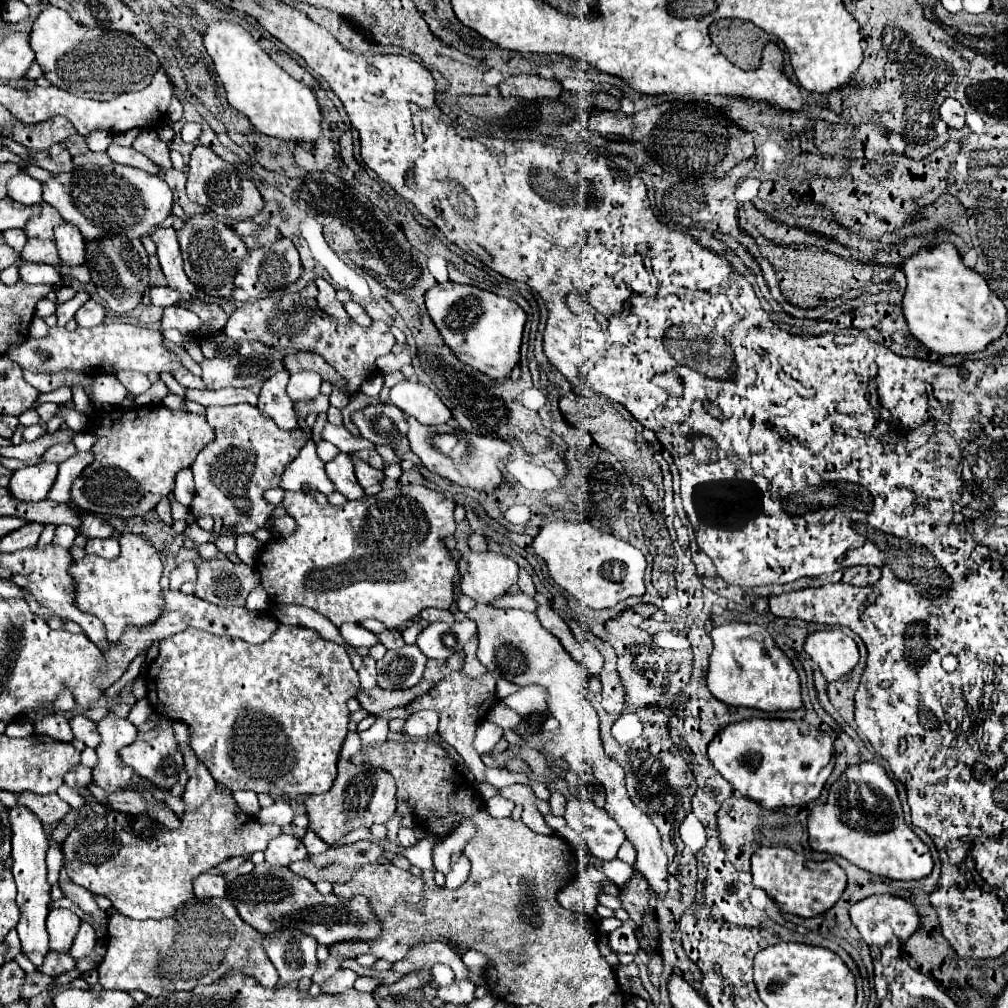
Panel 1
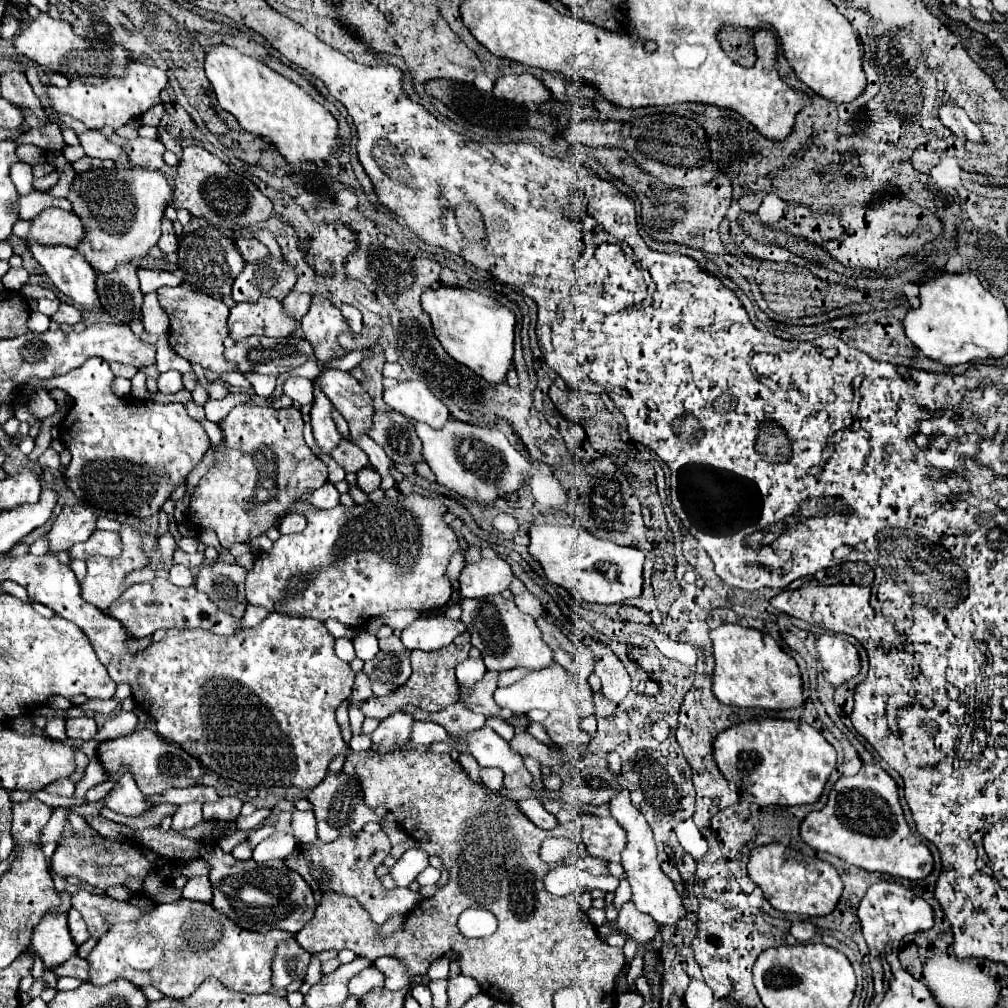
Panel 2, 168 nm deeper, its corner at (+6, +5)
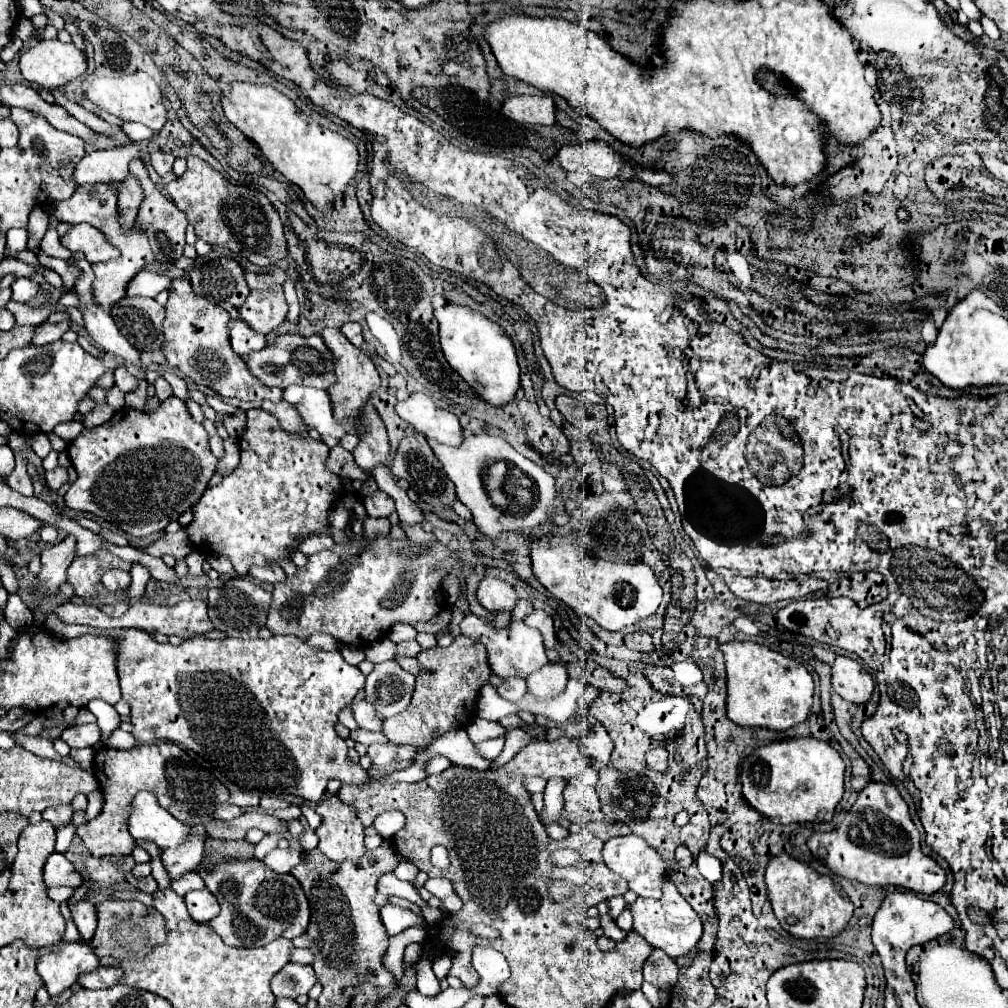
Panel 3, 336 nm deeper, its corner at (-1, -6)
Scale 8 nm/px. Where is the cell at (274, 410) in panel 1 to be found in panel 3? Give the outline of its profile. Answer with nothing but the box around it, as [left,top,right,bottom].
[162,291,282,401]

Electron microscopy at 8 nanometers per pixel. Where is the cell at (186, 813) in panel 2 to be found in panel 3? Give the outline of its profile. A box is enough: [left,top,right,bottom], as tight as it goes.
[160,825,206,881]

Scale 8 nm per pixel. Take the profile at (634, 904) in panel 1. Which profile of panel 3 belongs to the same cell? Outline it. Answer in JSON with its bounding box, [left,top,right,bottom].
[644,949,678,989]

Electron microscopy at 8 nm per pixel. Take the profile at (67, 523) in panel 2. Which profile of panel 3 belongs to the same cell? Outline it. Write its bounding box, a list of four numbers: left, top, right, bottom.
[34,535,76,595]

